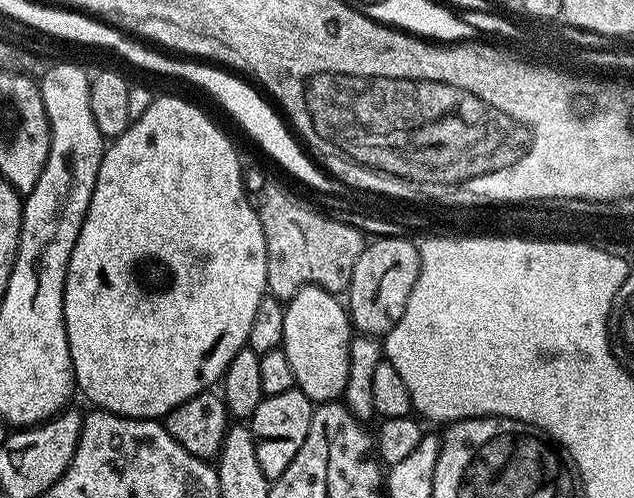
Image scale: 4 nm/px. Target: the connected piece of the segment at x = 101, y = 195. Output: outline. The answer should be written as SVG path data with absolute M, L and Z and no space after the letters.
M157 94L150 109L146 109L142 117L133 119L132 124L118 138L105 146L94 193L82 221L78 241L70 253L64 286L64 324L79 394L84 394L99 410L113 411L126 419L160 421L175 407L182 405L182 401L190 401L190 397L215 388L223 380L230 361L234 361L250 337L250 325L254 322L258 301L264 299L268 289L267 264L266 237L260 216L246 190L246 171L240 168L240 155L235 145L202 108L176 95Z

